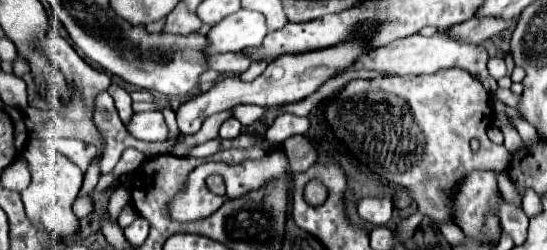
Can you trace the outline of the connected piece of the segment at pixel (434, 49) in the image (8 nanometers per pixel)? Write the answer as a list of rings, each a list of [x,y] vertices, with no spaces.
[[[442,30],[442,32],[436,32],[430,38],[414,34],[414,36],[408,36],[408,38],[394,40],[388,46],[382,46],[378,50],[370,52],[366,58],[362,56],[360,62],[356,62],[356,66],[352,66],[352,70],[374,68],[374,70],[382,70],[382,72],[388,72],[388,74],[394,74],[394,76],[404,76],[404,74],[432,74],[432,72],[442,70],[442,68],[458,66],[458,68],[468,70],[474,78],[478,78],[482,82],[482,86],[494,96],[496,90],[498,90],[498,84],[488,74],[488,68],[486,68],[488,58],[490,56],[488,56],[488,50],[486,50],[484,44],[470,46],[466,42],[458,42],[458,38],[450,38],[450,34],[446,30]]]

